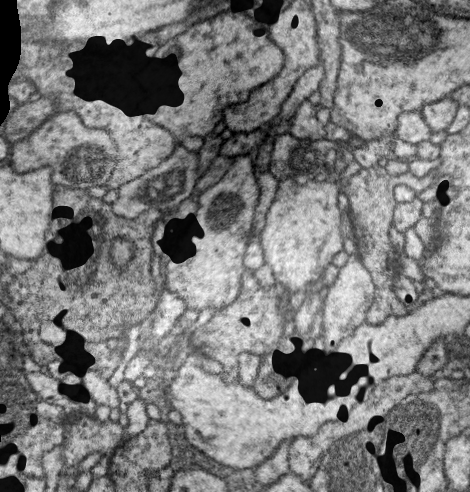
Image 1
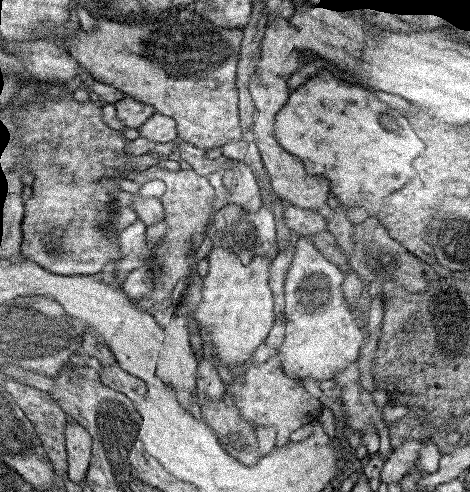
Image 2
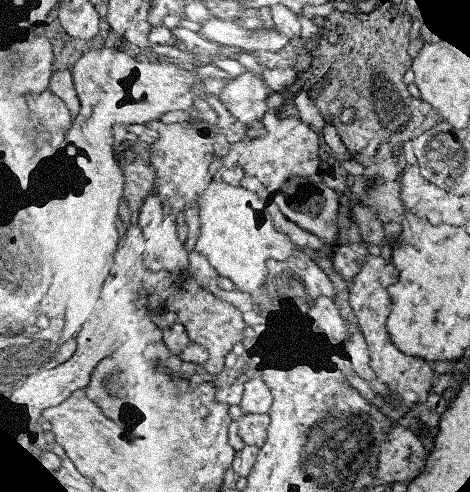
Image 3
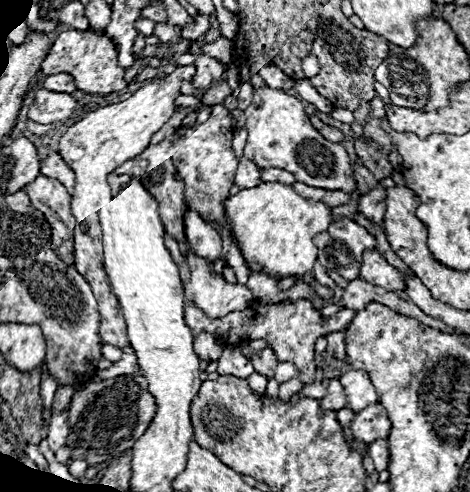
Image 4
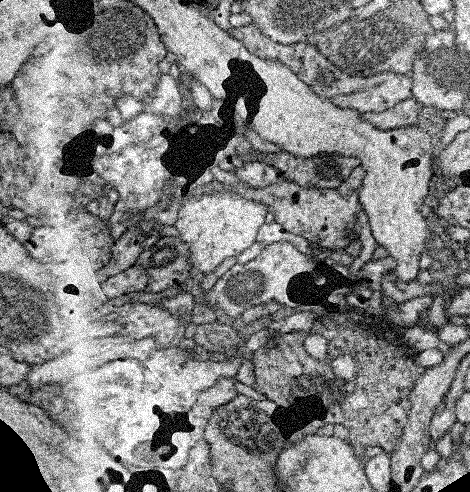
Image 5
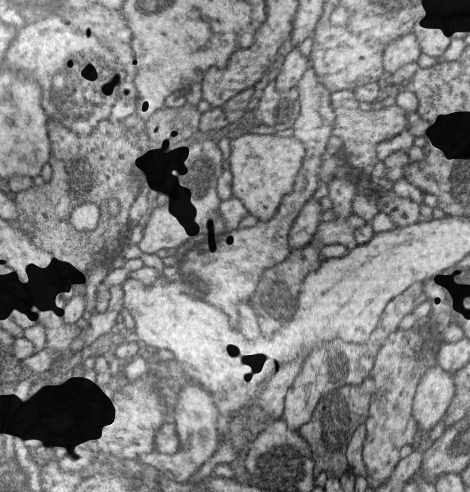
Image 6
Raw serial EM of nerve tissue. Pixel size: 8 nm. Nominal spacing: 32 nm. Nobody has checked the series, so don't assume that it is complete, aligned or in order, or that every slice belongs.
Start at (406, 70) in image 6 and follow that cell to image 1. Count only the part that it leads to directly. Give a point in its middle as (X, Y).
(426, 150)

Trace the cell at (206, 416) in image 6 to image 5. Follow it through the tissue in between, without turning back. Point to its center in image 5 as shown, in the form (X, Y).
(461, 156)

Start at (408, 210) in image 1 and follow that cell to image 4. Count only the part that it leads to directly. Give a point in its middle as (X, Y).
(264, 363)

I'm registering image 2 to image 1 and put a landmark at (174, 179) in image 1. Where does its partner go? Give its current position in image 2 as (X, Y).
(371, 252)

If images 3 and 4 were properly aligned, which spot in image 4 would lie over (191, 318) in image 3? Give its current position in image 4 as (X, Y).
(273, 337)

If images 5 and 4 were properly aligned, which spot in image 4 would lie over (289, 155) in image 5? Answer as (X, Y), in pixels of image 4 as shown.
(167, 224)

